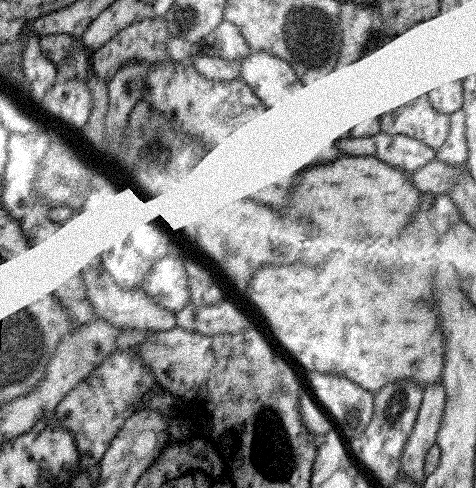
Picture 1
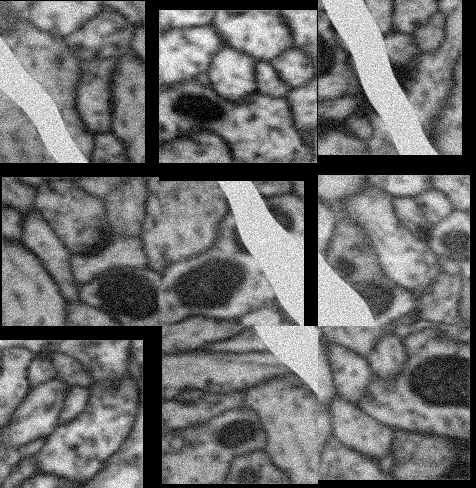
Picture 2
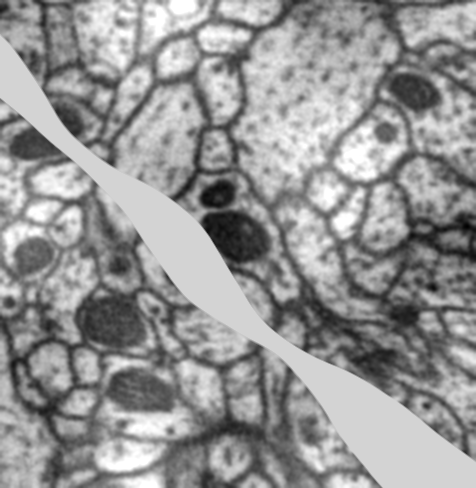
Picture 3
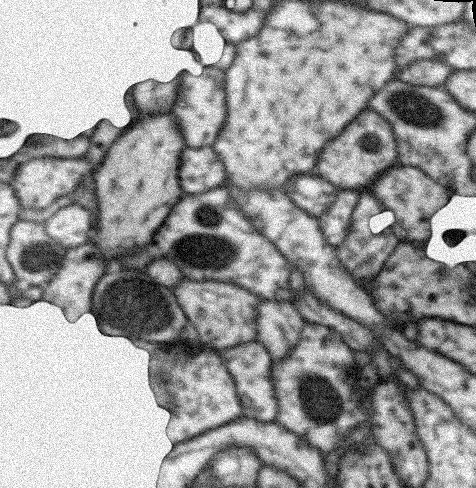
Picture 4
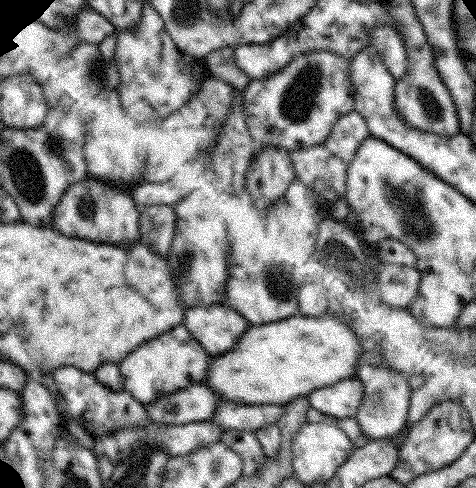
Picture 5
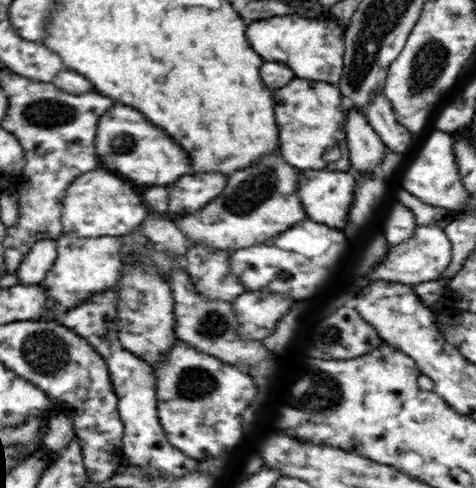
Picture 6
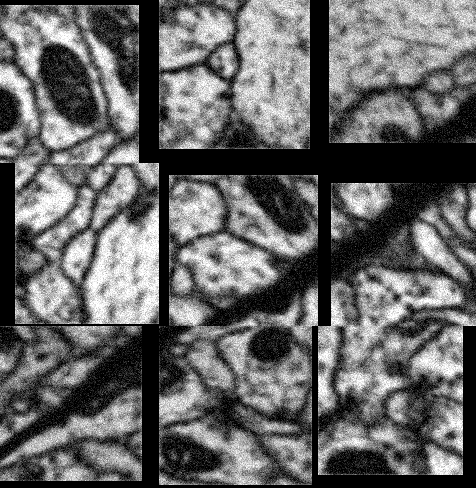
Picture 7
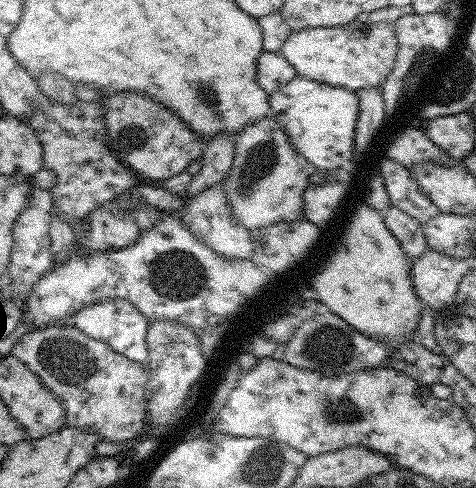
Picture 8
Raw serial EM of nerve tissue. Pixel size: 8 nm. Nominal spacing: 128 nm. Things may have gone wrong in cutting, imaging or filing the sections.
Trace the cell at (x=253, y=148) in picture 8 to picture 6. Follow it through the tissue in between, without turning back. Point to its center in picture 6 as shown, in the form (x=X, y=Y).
(x=263, y=201)

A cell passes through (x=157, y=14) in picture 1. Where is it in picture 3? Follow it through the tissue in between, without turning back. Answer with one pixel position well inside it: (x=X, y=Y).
(x=7, y=293)

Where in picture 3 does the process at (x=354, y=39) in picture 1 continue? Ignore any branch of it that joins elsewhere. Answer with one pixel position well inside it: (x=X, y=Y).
(x=73, y=82)

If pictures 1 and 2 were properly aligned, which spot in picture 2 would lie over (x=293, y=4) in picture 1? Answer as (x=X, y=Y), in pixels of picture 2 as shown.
(x=157, y=301)

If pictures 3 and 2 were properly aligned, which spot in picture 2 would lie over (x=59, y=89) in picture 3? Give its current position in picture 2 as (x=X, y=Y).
(x=131, y=268)

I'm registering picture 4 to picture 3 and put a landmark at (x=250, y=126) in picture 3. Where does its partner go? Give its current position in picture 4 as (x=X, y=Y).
(x=236, y=142)

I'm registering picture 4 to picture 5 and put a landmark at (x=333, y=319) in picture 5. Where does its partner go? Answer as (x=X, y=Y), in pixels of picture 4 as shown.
(x=130, y=272)

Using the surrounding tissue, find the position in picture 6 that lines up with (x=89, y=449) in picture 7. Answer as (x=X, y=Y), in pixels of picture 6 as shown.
(x=326, y=455)

